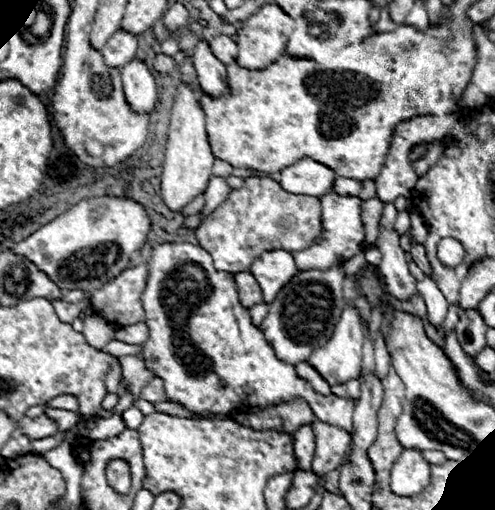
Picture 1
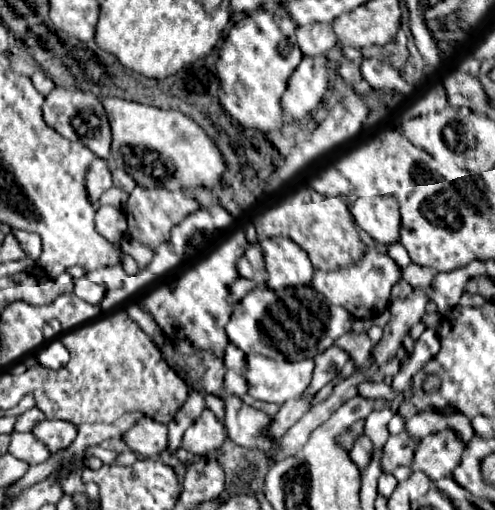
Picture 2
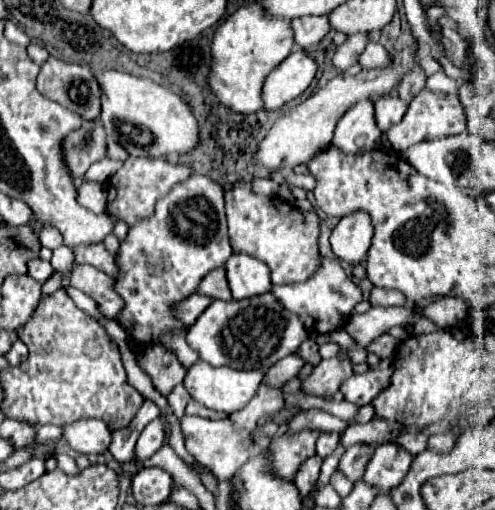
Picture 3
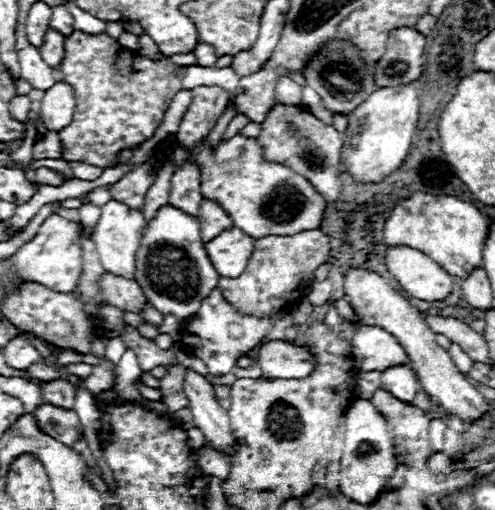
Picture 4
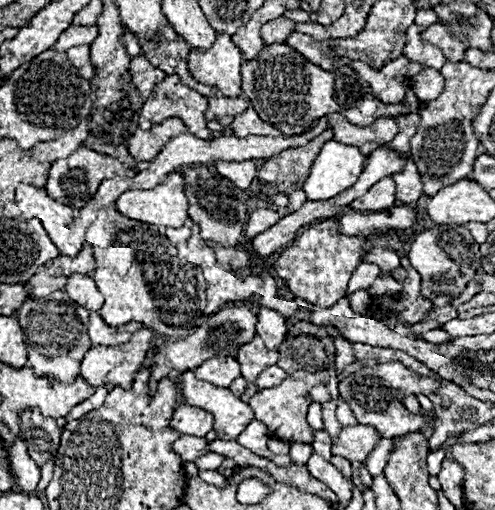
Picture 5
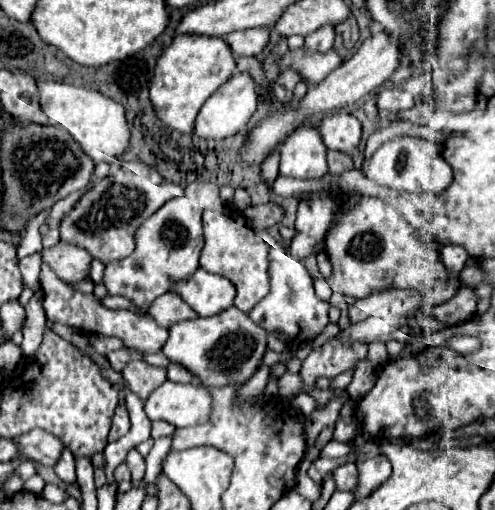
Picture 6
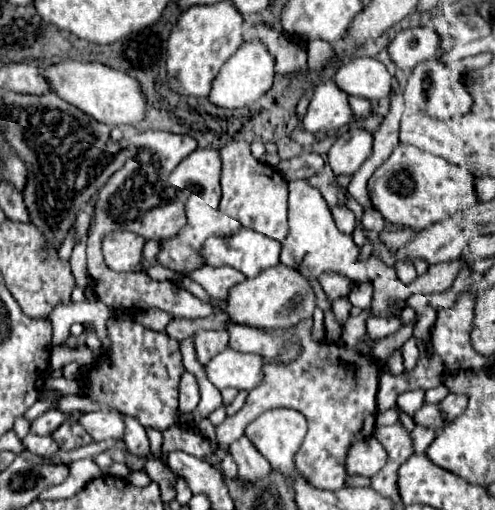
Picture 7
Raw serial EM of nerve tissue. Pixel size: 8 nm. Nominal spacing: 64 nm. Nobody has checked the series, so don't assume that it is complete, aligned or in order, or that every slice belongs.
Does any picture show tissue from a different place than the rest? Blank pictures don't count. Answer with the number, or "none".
5

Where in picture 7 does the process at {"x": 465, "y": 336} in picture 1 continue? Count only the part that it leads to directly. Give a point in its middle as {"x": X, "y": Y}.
{"x": 428, "y": 415}

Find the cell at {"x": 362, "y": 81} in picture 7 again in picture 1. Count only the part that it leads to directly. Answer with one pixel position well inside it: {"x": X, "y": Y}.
{"x": 225, "y": 49}

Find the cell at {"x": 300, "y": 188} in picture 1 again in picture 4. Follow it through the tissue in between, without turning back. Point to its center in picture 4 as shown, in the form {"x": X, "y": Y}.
{"x": 279, "y": 359}

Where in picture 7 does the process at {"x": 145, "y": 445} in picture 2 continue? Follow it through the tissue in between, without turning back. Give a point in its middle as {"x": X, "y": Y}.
{"x": 102, "y": 425}

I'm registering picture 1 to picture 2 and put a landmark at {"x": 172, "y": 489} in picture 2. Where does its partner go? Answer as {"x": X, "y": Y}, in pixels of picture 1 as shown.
{"x": 344, "y": 509}

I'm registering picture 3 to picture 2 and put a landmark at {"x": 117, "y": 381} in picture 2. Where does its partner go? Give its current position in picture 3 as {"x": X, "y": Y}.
{"x": 74, "y": 386}

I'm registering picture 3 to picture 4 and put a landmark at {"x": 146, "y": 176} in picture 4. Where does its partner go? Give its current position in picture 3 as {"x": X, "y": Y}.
{"x": 159, "y": 348}

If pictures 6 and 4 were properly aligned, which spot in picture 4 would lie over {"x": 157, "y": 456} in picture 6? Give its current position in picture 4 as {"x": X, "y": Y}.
{"x": 64, "y": 214}

